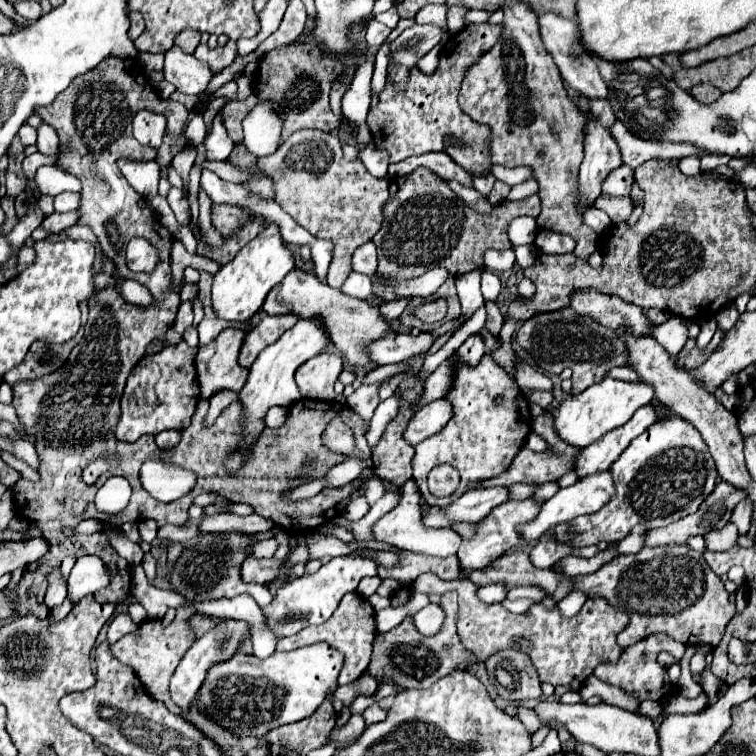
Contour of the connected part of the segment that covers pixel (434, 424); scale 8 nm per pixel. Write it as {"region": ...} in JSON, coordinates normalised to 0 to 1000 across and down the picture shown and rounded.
{"region":[[[591,528],[570,530],[549,546],[549,552],[544,554],[544,562],[538,565],[536,578],[544,589],[552,589],[560,581],[583,570],[597,552],[599,552],[599,538]]]}

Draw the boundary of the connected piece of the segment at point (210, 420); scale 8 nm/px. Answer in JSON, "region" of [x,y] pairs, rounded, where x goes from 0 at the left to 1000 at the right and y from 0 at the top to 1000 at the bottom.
{"region":[[[290,517],[290,520],[284,520],[284,522],[276,528],[279,538],[276,538],[276,546],[274,546],[271,562],[279,565],[279,562],[284,560],[284,554],[290,552],[290,546],[292,546],[306,530],[313,530],[313,520],[308,520],[308,517]]]}

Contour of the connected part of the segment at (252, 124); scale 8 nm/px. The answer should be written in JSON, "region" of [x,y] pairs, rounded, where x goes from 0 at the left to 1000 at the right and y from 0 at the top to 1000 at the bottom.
{"region":[[[356,136],[340,139],[324,157],[321,157],[321,192],[337,208],[348,208],[364,202],[369,194],[372,179],[372,160],[364,152],[364,144]]]}

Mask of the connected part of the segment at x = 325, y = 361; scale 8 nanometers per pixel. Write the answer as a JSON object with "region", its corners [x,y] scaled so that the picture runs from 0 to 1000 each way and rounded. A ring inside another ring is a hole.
{"region":[[[427,464],[411,472],[411,478],[403,478],[390,493],[398,525],[419,530],[440,530],[446,525],[440,517],[440,507],[446,504],[451,488],[454,475],[443,467]]]}

